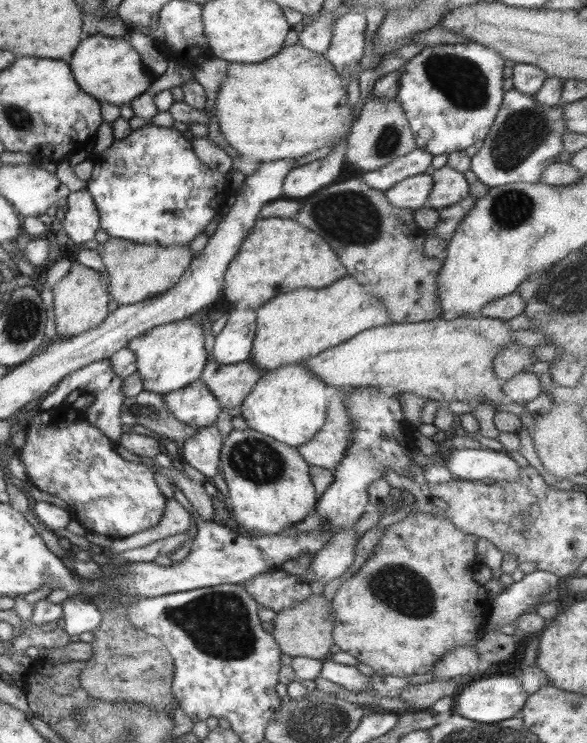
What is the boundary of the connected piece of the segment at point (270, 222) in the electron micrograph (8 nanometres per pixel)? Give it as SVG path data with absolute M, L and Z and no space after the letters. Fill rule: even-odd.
M260 218L242 242L236 260L231 260L222 292L234 303L246 302L249 309L260 308L280 292L296 288L326 288L347 275L334 250L312 230L286 218Z

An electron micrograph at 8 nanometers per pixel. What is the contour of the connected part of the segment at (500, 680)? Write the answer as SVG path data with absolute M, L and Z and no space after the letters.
M478 676L462 687L456 694L456 713L468 720L479 723L498 723L516 717L516 712L521 712L526 704L528 692L518 677L514 676L490 676L484 678Z

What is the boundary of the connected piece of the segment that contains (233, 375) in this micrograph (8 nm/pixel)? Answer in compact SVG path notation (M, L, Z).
M199 317L200 325L204 329L204 348L208 352L206 366L200 374L200 380L208 390L216 396L222 408L236 408L252 392L258 379L266 372L250 361L234 364L218 364L212 358L215 337L211 333L212 320L208 317Z

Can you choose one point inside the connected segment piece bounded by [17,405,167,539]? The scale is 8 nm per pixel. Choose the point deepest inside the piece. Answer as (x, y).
(64, 455)

